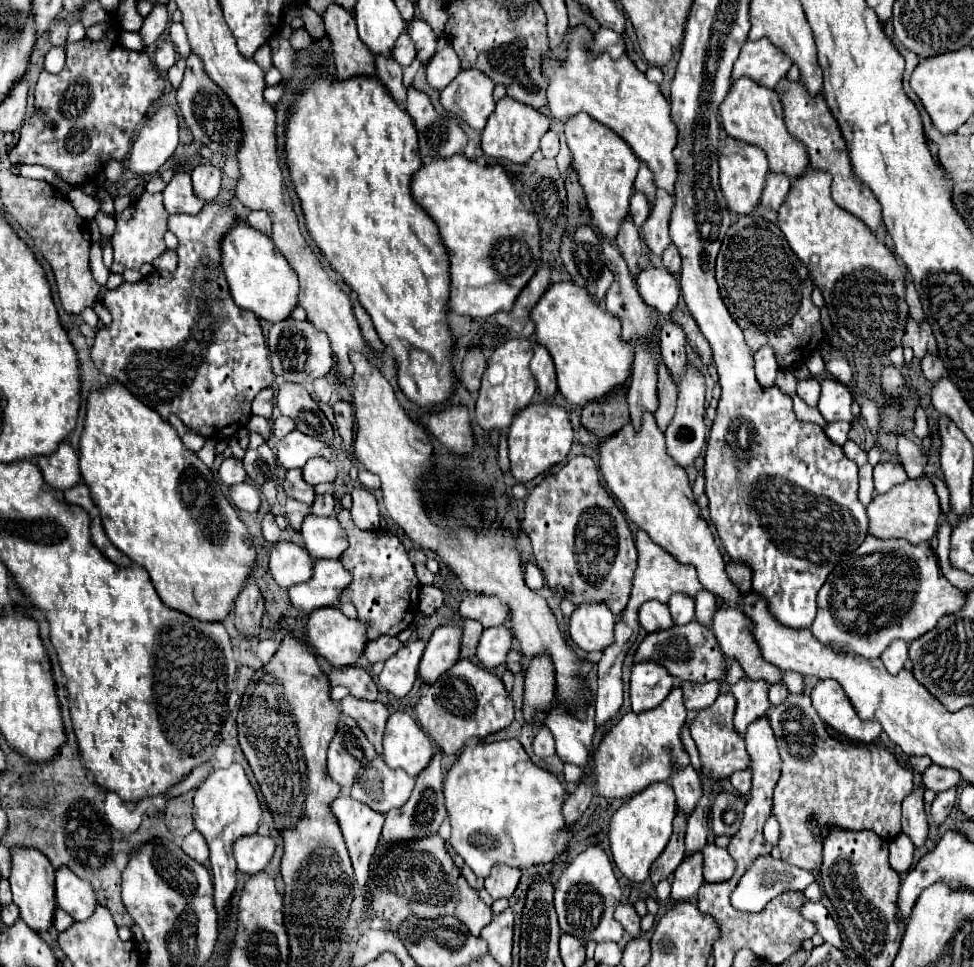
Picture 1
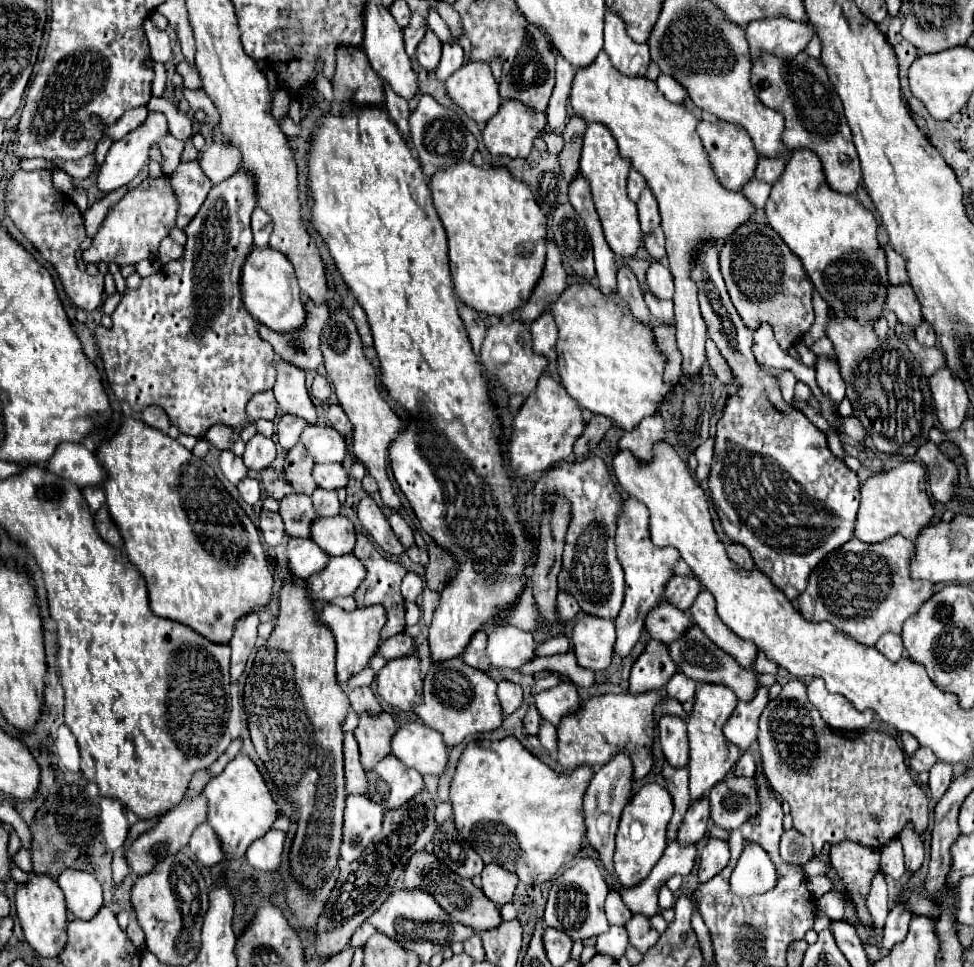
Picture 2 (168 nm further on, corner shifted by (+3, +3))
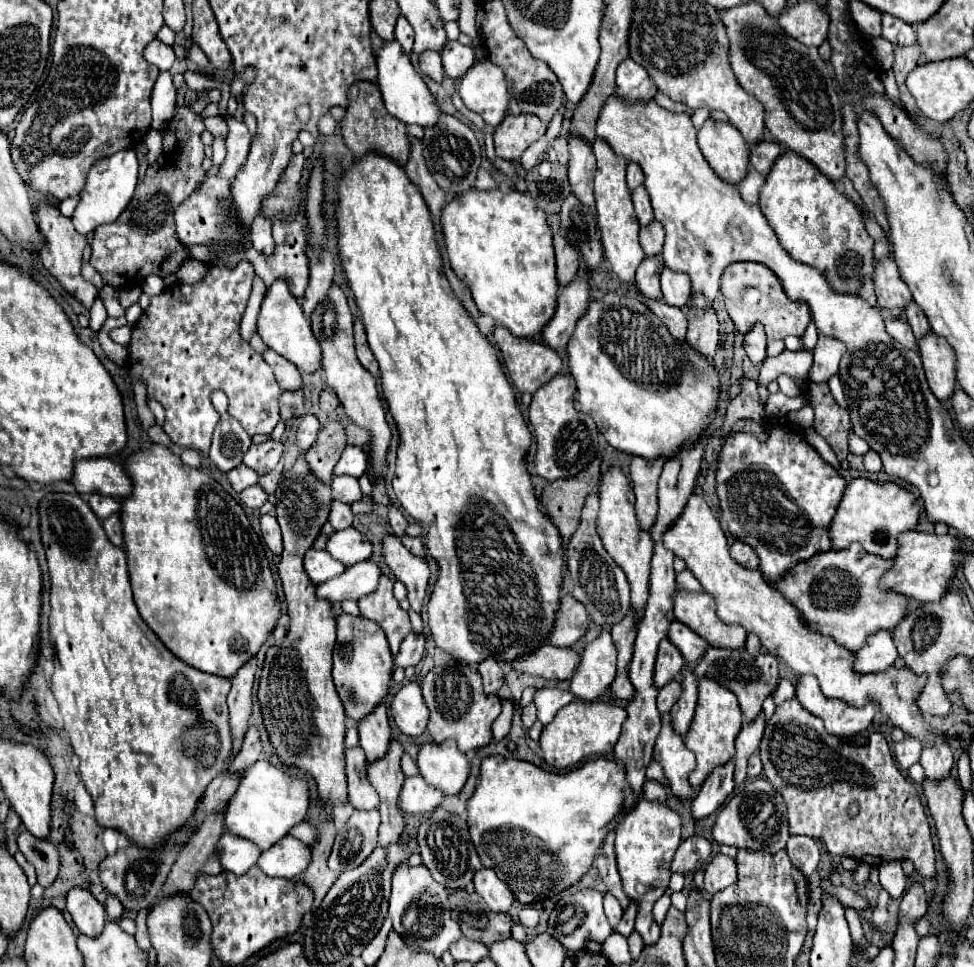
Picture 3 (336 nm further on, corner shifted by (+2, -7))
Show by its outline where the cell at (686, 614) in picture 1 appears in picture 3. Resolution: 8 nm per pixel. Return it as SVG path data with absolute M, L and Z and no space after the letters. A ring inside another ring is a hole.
M682 571L676 575L676 585L680 589L686 589L686 591L702 591L702 585L696 581L696 577L690 573L690 571Z

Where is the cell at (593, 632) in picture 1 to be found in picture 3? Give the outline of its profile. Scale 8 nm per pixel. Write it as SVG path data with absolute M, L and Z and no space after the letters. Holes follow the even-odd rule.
M608 631L588 643L582 653L582 663L570 679L570 691L584 699L596 701L616 677L616 649Z

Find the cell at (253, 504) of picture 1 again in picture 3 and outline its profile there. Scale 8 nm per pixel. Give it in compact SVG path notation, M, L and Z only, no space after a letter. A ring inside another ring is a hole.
M256 483L256 485L252 485L252 487L248 487L248 489L244 489L242 493L240 493L240 497L242 497L242 501L248 505L248 507L252 507L252 509L260 509L266 501L268 501L268 493Z

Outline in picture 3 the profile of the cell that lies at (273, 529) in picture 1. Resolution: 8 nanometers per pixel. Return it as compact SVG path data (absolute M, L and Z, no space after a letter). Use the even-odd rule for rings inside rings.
M262 515L260 527L262 527L262 535L264 535L264 541L270 547L270 551L280 555L282 553L282 535L280 535L280 527L278 527L276 517L274 515Z

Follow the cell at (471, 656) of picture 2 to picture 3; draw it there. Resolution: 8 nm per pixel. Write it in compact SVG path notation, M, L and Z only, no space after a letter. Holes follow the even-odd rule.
M486 659L480 663L478 667L482 679L484 679L484 691L486 693L498 693L498 689L502 687L504 683L504 673L502 673L502 667L494 661L494 659Z

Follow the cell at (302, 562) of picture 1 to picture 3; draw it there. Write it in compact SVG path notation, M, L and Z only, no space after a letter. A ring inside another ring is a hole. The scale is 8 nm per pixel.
M310 549L306 553L304 569L306 569L308 577L312 579L312 583L316 583L316 585L346 571L346 567L338 559L332 559L332 555L328 555L328 551L316 551L316 549Z

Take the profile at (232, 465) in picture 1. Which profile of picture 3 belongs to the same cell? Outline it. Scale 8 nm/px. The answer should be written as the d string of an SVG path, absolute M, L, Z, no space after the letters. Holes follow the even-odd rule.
M240 465L240 467L236 467L234 471L228 471L228 481L230 481L230 485L234 487L234 491L244 491L246 487L252 487L252 485L256 485L258 483L258 475L256 475L256 471L252 471L252 469L248 469L246 465Z

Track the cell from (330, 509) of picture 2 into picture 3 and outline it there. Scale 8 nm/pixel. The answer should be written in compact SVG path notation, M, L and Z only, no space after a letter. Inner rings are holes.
M334 501L332 503L332 511L330 511L330 523L332 523L332 527L336 531L348 529L348 527L352 527L352 521L354 521L354 515L350 511L350 505Z

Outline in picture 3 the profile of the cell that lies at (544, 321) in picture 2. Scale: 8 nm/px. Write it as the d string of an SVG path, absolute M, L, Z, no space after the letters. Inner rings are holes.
M576 277L572 283L560 289L558 307L552 321L542 331L542 341L546 341L560 355L564 353L564 345L568 343L576 321L584 311L588 311L590 303L590 283L584 277Z

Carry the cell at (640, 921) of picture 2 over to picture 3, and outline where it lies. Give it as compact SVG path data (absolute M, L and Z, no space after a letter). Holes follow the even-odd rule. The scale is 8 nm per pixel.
M640 799L636 809L626 813L624 819L618 823L614 845L624 893L638 905L636 931L642 935L646 945L652 945L660 937L660 925L654 921L652 907L668 889L672 855L680 845L680 817L658 801L652 803Z

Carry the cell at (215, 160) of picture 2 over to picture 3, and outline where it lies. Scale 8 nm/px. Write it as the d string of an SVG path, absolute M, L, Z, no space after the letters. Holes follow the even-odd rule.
M226 115L224 121L228 125L228 139L226 139L228 155L226 155L224 165L220 165L220 169L218 169L218 177L232 181L248 157L252 135L250 135L248 127L244 125L244 121L234 119L232 115Z

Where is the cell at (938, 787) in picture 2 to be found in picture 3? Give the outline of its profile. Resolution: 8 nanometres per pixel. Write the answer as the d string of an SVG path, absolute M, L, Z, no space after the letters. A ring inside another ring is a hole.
M938 743L936 747L924 745L922 747L922 757L920 757L920 765L924 767L926 775L930 779L942 779L952 771L952 749L948 747L948 743Z

